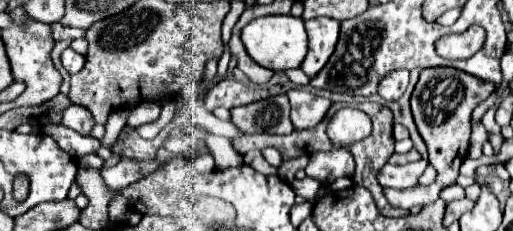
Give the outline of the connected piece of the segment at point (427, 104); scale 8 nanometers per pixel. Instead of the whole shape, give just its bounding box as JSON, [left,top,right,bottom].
[384,68,494,208]

